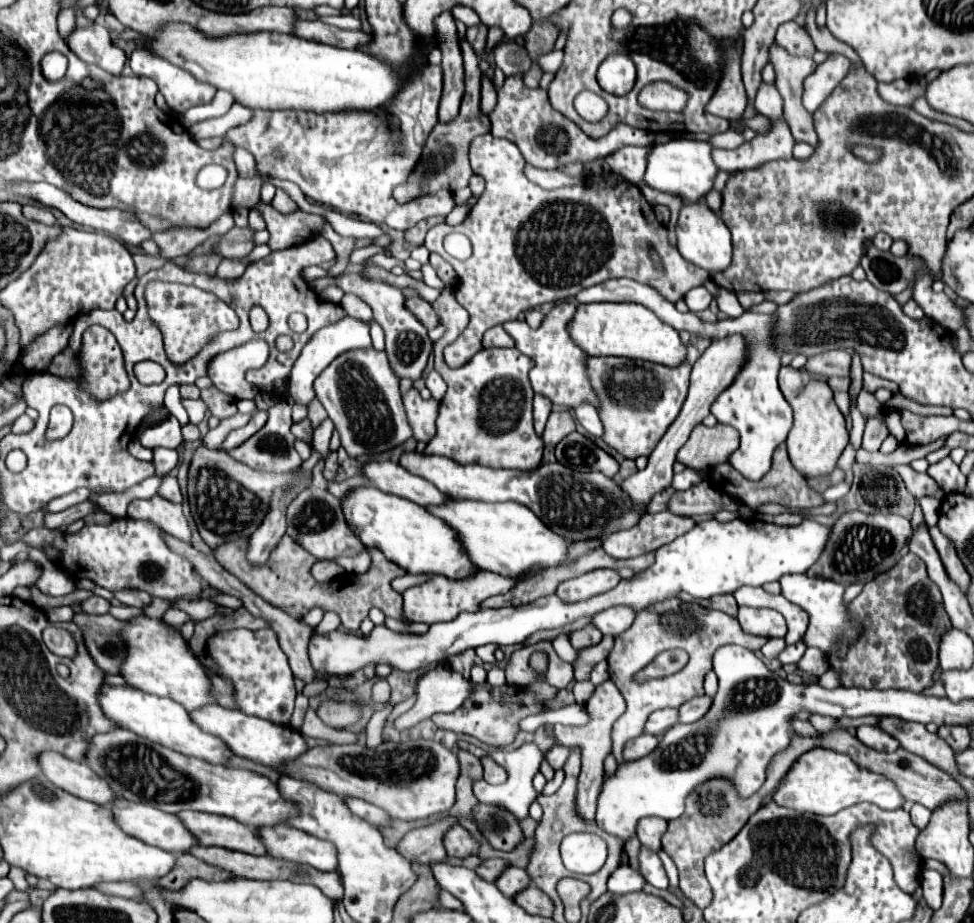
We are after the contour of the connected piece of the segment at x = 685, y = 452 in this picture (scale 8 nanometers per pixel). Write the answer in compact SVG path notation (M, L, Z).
M717 423L715 427L697 425L689 441L681 447L677 461L686 467L707 471L719 463L725 463L729 455L739 447L739 435L733 427Z

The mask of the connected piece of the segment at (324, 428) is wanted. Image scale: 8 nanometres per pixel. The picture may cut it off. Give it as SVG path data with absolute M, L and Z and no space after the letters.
M325 419L317 431L313 433L313 445L315 449L321 453L321 457L325 457L329 453L329 439L331 439L331 433L333 433L333 421L331 419Z

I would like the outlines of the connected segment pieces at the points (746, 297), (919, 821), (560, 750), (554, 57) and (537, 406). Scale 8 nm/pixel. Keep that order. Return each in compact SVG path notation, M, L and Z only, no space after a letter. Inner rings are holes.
M757 291L757 293L737 293L737 299L739 299L739 303L741 303L741 307L751 307L751 305L757 305L757 303L761 303L763 301L763 293L761 291Z
M915 803L911 807L911 819L913 823L919 827L919 829L925 829L927 823L929 823L929 817L931 817L931 811L927 807L921 807L919 803Z
M559 745L559 747L553 747L553 749L549 749L545 757L547 757L547 761L549 761L549 765L551 765L553 769L561 769L569 753L571 753L571 751L569 751L569 747L563 747L563 745Z
M551 51L549 55L541 55L539 63L541 63L541 69L545 73L555 73L563 65L563 53L561 51Z
M535 395L535 399L533 399L533 421L535 421L535 433L537 435L543 435L549 413L551 413L551 401L543 395Z

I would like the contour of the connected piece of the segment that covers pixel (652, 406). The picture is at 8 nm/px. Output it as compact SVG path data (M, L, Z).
M585 357L585 371L601 403L599 417L605 429L603 441L627 459L637 459L639 455L649 457L661 435L679 415L689 389L691 365L681 363L681 367L661 367L659 363L625 357Z

